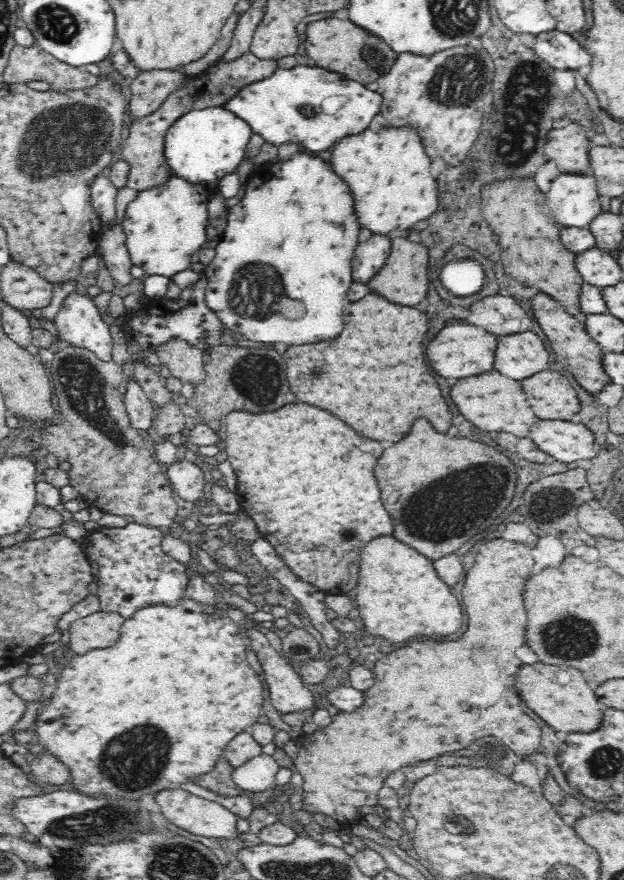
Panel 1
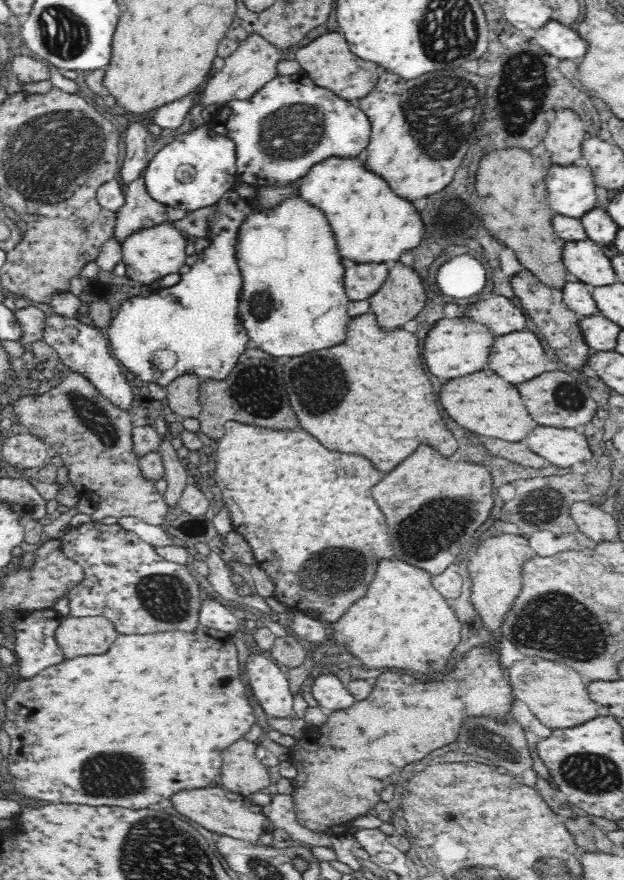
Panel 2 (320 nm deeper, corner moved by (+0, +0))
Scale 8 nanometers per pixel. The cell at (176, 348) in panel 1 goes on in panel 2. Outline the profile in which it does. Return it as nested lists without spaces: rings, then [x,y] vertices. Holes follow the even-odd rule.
[[[194,373],[177,376],[166,386],[165,404],[173,416],[194,417],[201,411],[199,388],[202,378]]]

